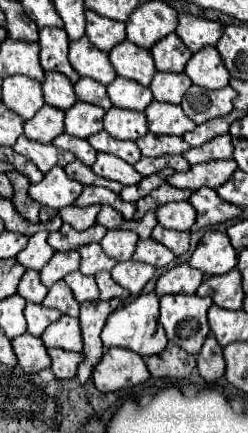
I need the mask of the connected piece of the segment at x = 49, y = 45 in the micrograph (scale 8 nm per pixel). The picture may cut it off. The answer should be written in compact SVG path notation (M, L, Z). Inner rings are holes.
M43 27L39 29L39 45L41 45L41 55L39 63L43 71L57 71L63 73L71 79L71 83L79 81L79 75L73 71L67 59L67 35L63 29L57 27Z

